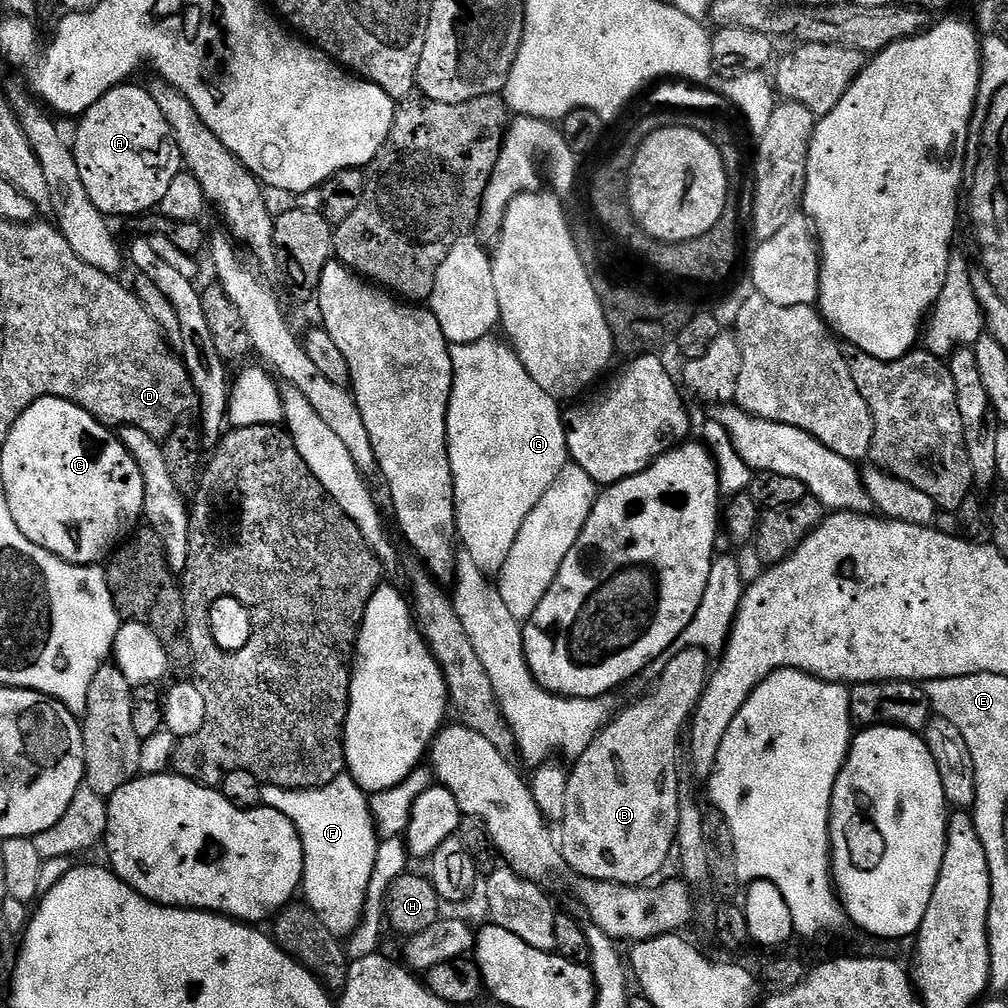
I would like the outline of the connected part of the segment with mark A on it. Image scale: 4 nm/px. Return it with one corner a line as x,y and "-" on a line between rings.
125,82
119,88
111,88
94,106
84,111
79,117
77,144
75,146
78,174
82,174
82,182
86,186
86,194
90,194
90,202
98,206
98,210
109,218
115,216
136,216
139,212
155,209
162,202
170,182
174,182
177,169
168,168
168,163
177,159
176,143
172,137
170,126
166,126
166,118
162,118
162,110
158,110
158,102
148,93
147,87
135,88
135,83

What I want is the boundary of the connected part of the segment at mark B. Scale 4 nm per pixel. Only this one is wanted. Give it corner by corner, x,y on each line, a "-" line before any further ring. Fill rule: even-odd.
688,648
679,656
674,658
670,666
667,666
662,678
647,694
639,697
637,704
632,704
628,709
621,711
619,715
612,719
606,727
594,738
594,742
580,756
575,757
568,774
568,785
566,786
566,814
562,821
564,833
558,836
558,847
564,854
564,863
570,869
573,868
577,877
585,880
605,880
611,884
626,884
629,886
644,886
655,881
660,871
664,868
664,863
668,860
668,855
673,855
676,848
676,831
678,830
678,806
680,805
680,782
682,773
676,765
676,755
680,752
680,731
689,727
692,713
695,712
698,702
702,698
705,688
710,679
710,657
701,648

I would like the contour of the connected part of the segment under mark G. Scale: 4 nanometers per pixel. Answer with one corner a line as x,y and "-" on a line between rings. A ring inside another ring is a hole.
495,335
484,336
478,342
470,342
452,348
454,382
448,407
448,453
454,478
454,494
456,495
458,540
463,551
468,552
470,558
474,558
478,570
482,570
486,574
498,574
502,570
502,566
506,566
506,558
510,555
510,549
514,547
514,538
518,538
518,530
522,530
522,522
526,522
526,514
530,514
530,510
534,510
534,506
538,506
542,494
546,494
546,490
550,490
550,486
558,478
560,471
569,467
570,464
561,405
556,397
546,394
546,390
542,390
542,386
538,386
538,382
534,382
534,378
530,378
530,374
522,366
520,359
516,357
515,351
503,339
500,339
501,341
496,339

